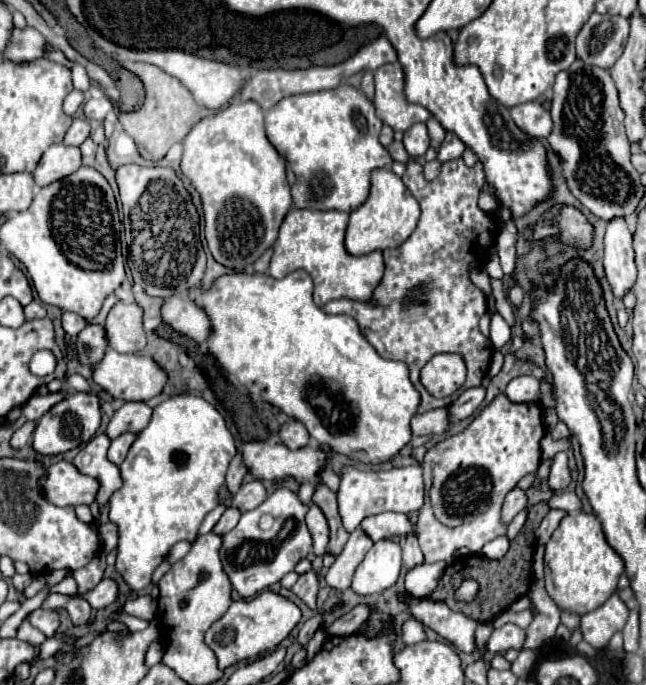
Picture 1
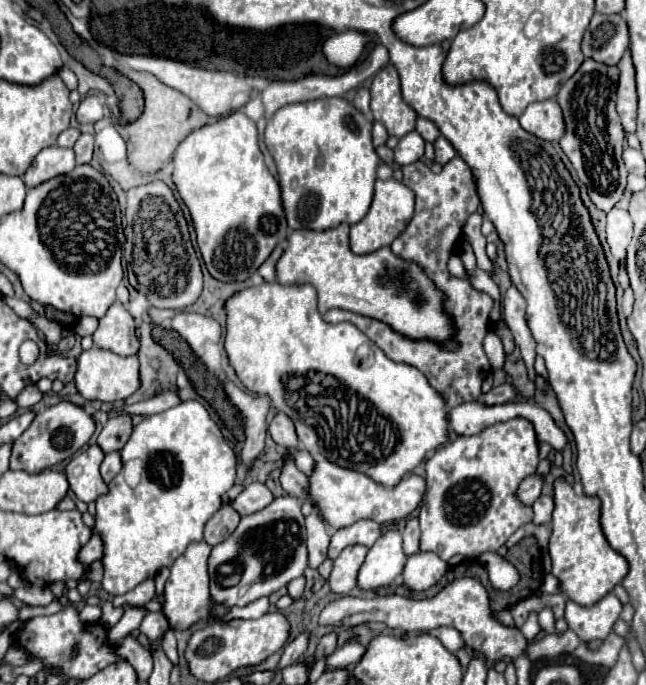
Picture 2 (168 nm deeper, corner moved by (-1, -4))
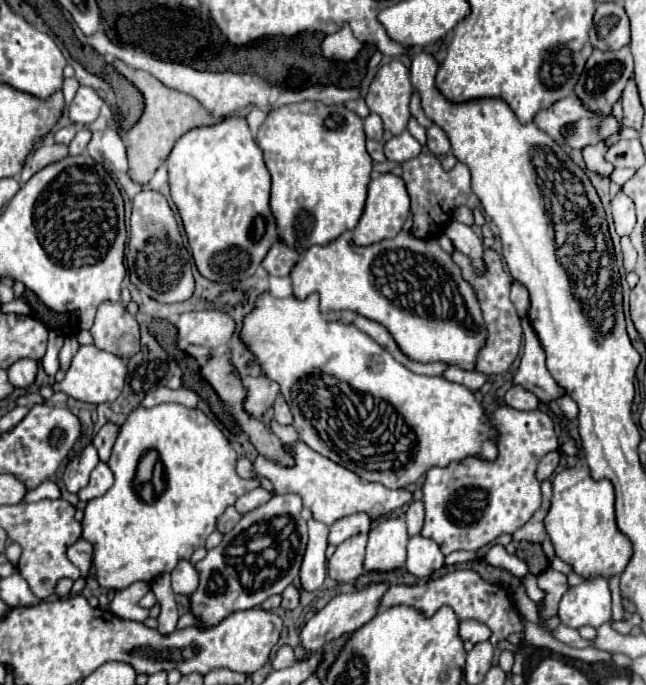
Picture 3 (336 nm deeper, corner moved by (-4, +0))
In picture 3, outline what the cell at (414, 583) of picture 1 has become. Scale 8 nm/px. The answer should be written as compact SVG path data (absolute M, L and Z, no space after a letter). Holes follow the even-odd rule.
M421 534L409 538L409 544L407 544L407 570L413 576L429 578L441 566L443 566L443 554L441 554L439 546L433 540L429 540Z

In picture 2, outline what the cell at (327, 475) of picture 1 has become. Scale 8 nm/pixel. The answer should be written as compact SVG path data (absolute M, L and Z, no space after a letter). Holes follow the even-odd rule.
M288 450L290 454L294 454L294 462L296 466L306 474L306 476L312 476L312 470L314 470L314 458L306 452L306 450Z

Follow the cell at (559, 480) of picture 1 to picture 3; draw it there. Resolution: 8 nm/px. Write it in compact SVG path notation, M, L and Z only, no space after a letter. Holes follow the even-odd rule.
M515 384L507 394L505 394L505 402L517 410L535 410L539 406L539 398L525 390L521 384Z

